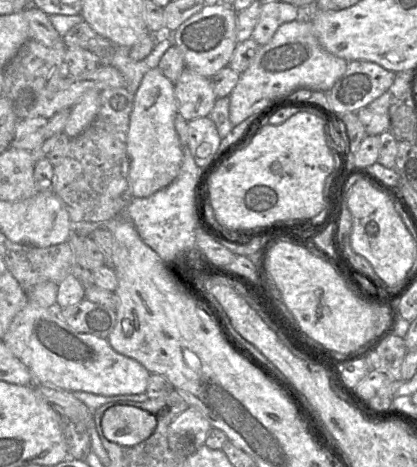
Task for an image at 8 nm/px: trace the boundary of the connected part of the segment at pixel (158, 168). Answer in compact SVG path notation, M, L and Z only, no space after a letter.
M158 67L151 69L134 94L127 136L128 181L132 197L148 197L168 186L177 176L182 164L181 143L175 128L177 114L174 83Z

